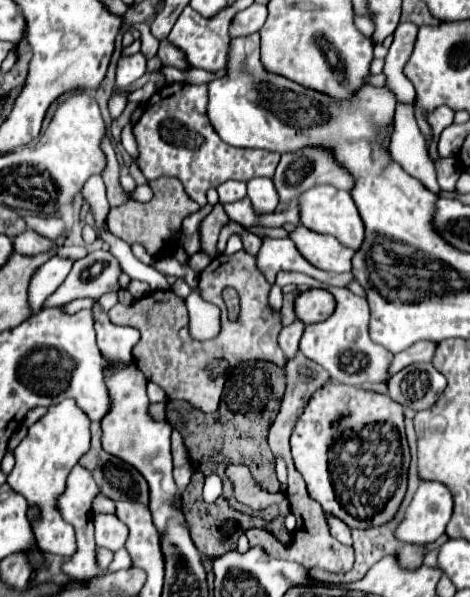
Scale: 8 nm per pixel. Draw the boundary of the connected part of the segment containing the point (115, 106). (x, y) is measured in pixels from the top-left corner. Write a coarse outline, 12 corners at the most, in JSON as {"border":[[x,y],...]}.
{"border":[[113,95],[109,103],[111,119],[123,113],[127,95]]}

